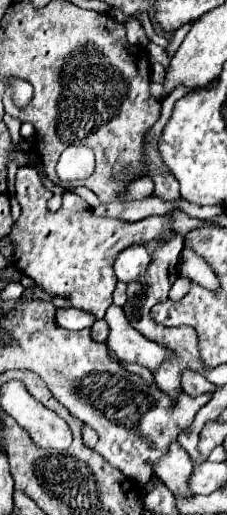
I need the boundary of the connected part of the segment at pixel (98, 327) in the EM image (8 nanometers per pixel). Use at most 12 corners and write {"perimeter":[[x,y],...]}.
{"perimeter":[[104,319],[91,327],[91,338],[104,342],[109,328]]}

